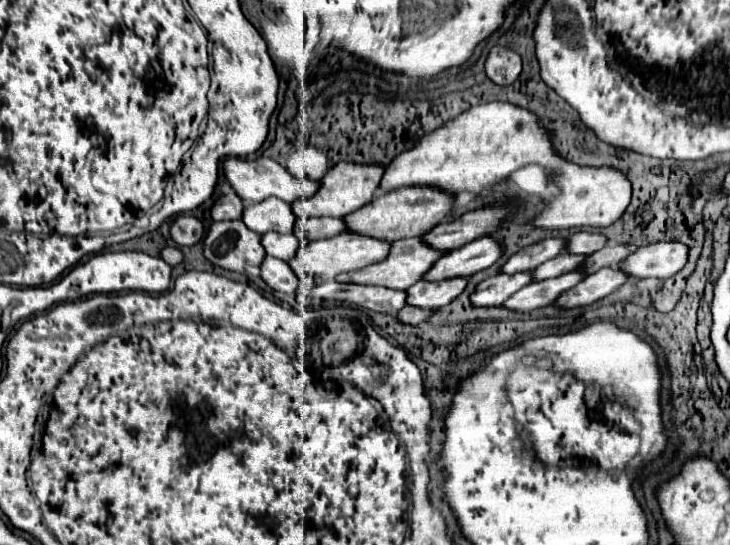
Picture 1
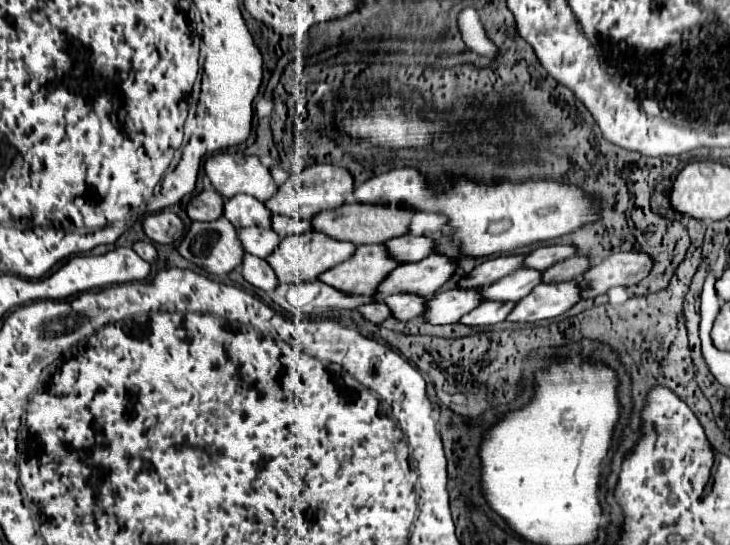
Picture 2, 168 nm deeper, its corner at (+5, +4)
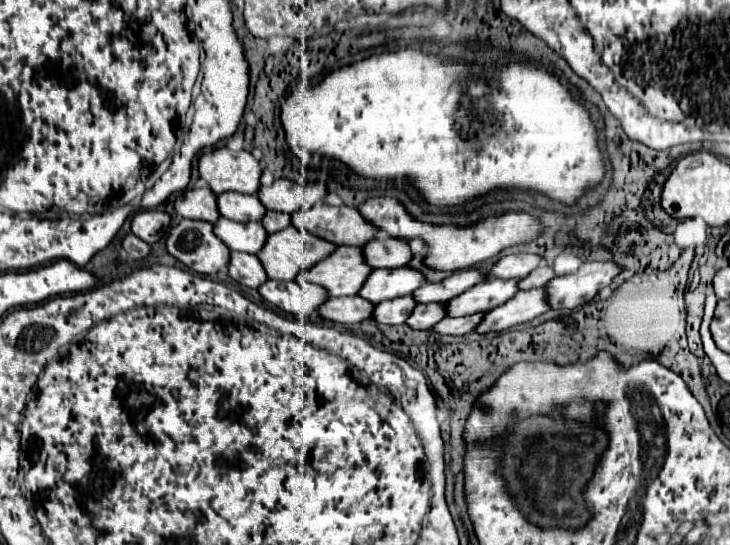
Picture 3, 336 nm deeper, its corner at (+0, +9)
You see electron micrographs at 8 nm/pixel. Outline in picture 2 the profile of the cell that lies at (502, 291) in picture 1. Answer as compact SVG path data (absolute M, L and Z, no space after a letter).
M448 290L430 294L424 302L424 320L428 324L454 324L466 312L474 310L480 304L480 290Z

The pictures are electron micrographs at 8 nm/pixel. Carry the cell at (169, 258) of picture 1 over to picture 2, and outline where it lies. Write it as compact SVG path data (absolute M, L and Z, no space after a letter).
M134 242L134 252L142 258L142 260L146 260L146 262L154 262L156 260L156 248L154 248L154 244L150 244L150 242Z

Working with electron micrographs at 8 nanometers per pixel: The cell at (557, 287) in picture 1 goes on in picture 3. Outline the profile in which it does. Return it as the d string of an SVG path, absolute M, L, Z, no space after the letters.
M477 313L475 317L449 317L439 321L433 331L441 333L441 335L465 335L475 331L475 325L485 317L485 313Z

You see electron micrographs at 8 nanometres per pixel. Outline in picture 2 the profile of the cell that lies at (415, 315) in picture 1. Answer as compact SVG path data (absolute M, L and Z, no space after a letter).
M368 302L368 304L362 304L358 308L358 312L362 314L362 318L366 318L372 324L382 324L390 316L390 310L388 310L388 306L384 306L384 302Z

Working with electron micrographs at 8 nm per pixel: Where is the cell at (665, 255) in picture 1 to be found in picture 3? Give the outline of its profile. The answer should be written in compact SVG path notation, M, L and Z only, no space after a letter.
M587 261L575 273L551 279L547 283L551 309L575 309L589 303L621 271L623 267L615 261Z

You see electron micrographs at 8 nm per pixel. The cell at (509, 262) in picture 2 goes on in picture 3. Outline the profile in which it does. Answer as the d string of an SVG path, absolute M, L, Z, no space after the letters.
M465 269L465 271L455 271L451 277L439 281L439 283L425 283L415 291L415 301L419 303L431 303L431 301L449 301L467 289L471 289L477 283L487 281L487 271L485 269Z

